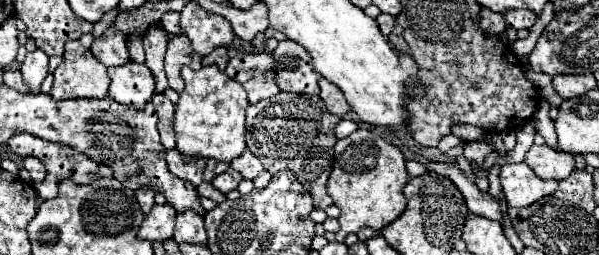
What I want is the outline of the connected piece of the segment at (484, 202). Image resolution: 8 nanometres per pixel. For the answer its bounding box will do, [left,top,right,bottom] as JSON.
[427,162,503,222]

